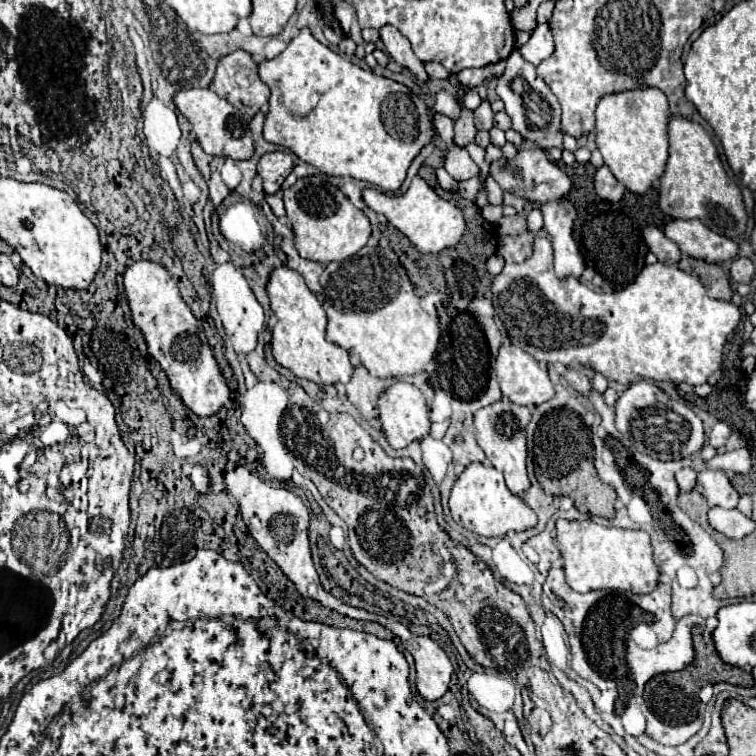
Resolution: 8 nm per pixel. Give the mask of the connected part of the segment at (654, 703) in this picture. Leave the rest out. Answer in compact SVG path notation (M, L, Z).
M696 626L692 630L694 636L694 660L690 666L686 666L680 672L668 672L668 674L660 674L652 680L652 700L646 700L650 712L666 722L666 724L688 724L692 720L696 720L698 716L698 692L702 686L706 684L718 684L718 682L730 682L730 684L738 684L738 686L746 686L752 688L754 686L754 676L748 670L730 666L726 662L720 660L712 638L706 634L706 630L702 626Z

